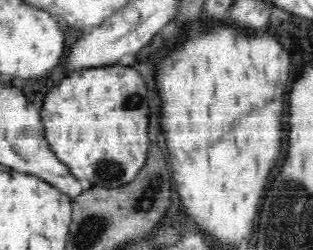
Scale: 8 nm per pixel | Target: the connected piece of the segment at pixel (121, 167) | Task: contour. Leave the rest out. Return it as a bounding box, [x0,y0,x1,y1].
[40,65,147,189]

